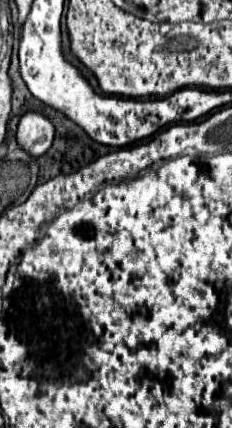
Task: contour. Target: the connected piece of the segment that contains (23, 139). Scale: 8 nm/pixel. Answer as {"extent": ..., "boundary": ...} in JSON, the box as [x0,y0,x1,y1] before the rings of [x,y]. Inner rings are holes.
{"extent":[17,111,55,157],"boundary":[[[29,111],[21,117],[17,127],[17,141],[33,157],[41,157],[51,147],[53,137],[55,137],[55,127],[45,115]]]}

